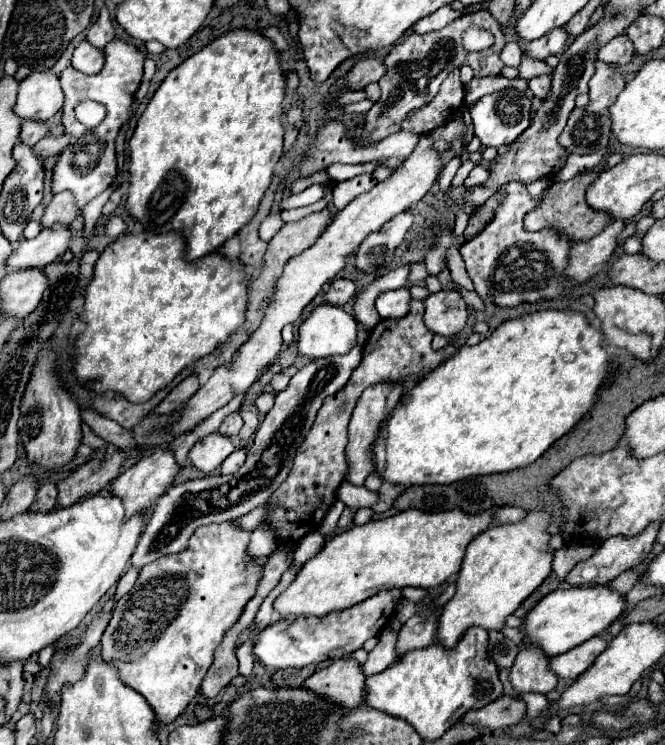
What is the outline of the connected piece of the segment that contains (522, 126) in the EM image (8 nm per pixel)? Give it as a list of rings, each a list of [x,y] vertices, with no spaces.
[[[504,88],[500,92],[486,94],[470,108],[474,136],[482,142],[482,146],[500,148],[504,144],[512,144],[530,126],[530,112],[532,112],[532,100],[526,98],[526,94],[516,88]]]

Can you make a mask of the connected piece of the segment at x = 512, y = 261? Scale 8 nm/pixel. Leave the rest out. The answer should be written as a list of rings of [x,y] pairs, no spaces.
[[[508,182],[502,186],[506,196],[502,198],[500,206],[494,212],[494,218],[486,228],[476,234],[472,240],[466,242],[466,248],[460,248],[460,254],[466,262],[466,272],[470,280],[474,282],[474,290],[480,294],[484,302],[494,302],[498,306],[514,308],[522,302],[540,302],[540,300],[554,300],[564,294],[564,268],[568,264],[568,250],[570,242],[564,236],[556,236],[550,228],[544,228],[540,232],[526,232],[522,226],[524,216],[538,206],[526,192],[526,186],[520,182]]]

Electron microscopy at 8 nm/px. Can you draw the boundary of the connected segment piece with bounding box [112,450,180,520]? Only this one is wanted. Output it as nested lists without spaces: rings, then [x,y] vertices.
[[[156,450],[152,456],[146,456],[142,460],[138,460],[134,466],[130,466],[126,472],[122,472],[114,482],[112,482],[112,496],[118,496],[124,504],[124,520],[132,514],[140,514],[146,512],[148,508],[152,508],[158,500],[158,496],[162,496],[170,486],[174,476],[180,472],[180,466],[176,464],[176,458],[172,456],[172,452],[168,450]]]

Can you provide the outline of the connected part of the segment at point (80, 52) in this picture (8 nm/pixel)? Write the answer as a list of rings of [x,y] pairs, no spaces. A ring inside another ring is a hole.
[[[82,40],[76,48],[74,48],[74,56],[72,56],[72,66],[84,74],[98,74],[102,70],[104,64],[104,52],[94,48],[92,44],[88,44],[86,40]]]

